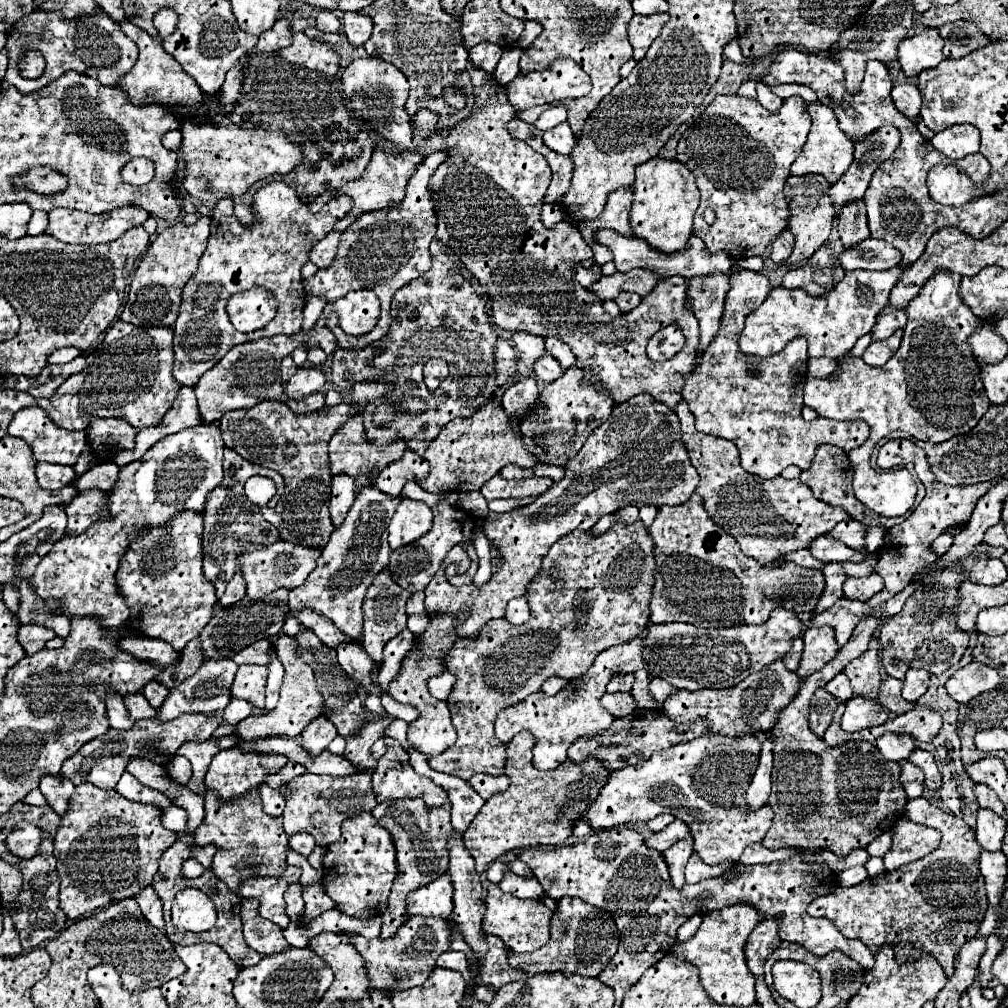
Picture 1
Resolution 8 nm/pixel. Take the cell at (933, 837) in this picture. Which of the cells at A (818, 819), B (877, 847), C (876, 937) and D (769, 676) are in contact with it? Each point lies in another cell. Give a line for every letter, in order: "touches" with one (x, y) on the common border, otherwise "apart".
A: touches (896, 822)
B: touches (891, 843)
C: touches (929, 852)
D: apart

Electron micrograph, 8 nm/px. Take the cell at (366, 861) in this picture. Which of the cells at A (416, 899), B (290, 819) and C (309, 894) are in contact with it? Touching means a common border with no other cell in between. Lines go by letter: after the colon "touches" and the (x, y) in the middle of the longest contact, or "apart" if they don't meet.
A: apart
B: touches (342, 822)
C: touches (329, 896)

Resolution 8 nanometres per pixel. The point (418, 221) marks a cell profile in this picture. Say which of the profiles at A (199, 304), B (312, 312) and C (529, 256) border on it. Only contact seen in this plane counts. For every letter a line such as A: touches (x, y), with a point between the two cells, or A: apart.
A: touches (304, 288)
B: touches (320, 296)
C: touches (432, 193)

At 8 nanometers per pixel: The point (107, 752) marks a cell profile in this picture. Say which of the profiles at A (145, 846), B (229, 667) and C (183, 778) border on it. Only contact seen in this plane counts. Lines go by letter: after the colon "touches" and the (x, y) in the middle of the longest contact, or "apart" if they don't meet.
A: touches (95, 786)
B: touches (188, 712)
C: touches (170, 759)

